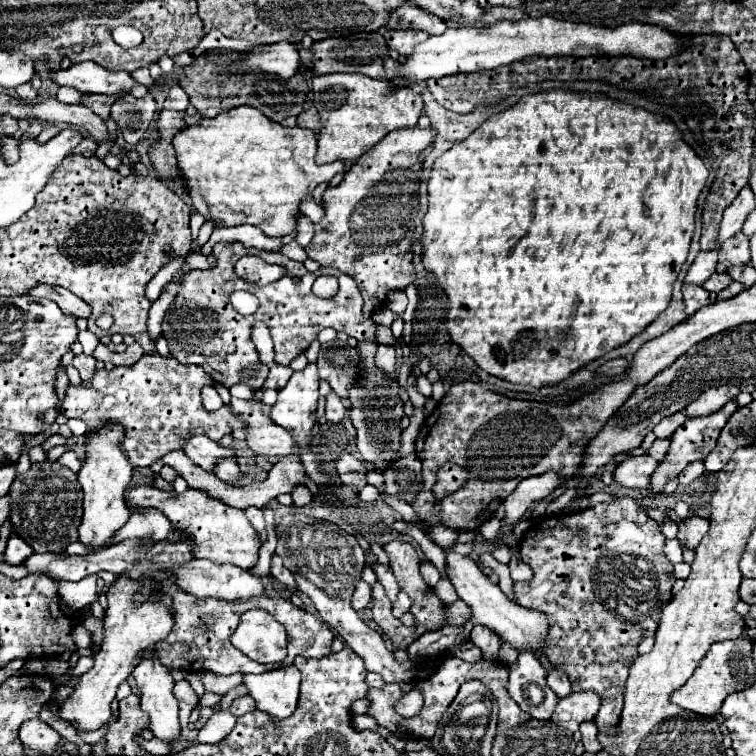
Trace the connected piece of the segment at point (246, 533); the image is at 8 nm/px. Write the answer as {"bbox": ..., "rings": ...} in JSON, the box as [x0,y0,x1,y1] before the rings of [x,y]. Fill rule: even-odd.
{"bbox":[127,486,261,568],"rings":[[[135,486],[129,490],[127,498],[129,508],[159,508],[167,520],[171,522],[173,530],[179,530],[191,544],[193,544],[193,556],[197,558],[209,558],[215,564],[233,564],[239,568],[253,568],[257,564],[257,552],[261,548],[259,534],[249,524],[243,510],[231,508],[219,500],[207,498],[199,490],[185,490],[183,494],[171,494],[161,492],[153,486]]]}

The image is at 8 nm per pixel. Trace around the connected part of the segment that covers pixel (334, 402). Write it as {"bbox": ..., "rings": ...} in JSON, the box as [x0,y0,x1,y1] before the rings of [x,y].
{"bbox":[325,392,345,424],"rings":[[[331,392],[331,394],[327,394],[327,408],[325,408],[325,418],[329,420],[329,422],[333,422],[333,424],[337,424],[341,418],[345,416],[345,404],[343,404],[343,400],[335,394],[335,392]]]}

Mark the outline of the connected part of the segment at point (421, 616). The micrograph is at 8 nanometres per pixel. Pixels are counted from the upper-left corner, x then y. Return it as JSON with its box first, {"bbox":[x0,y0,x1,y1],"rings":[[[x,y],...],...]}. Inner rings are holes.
{"bbox":[381,540,447,650],"rings":[[[393,540],[393,542],[387,542],[383,546],[383,550],[387,552],[389,556],[389,566],[401,586],[403,592],[407,592],[407,596],[411,598],[411,614],[415,618],[415,626],[403,626],[401,624],[401,630],[381,630],[381,634],[385,634],[387,638],[391,638],[393,646],[395,648],[401,648],[401,650],[407,650],[411,642],[415,642],[421,634],[425,632],[431,632],[431,630],[439,630],[447,618],[447,612],[445,612],[445,604],[435,596],[435,592],[431,590],[431,586],[425,584],[425,580],[421,578],[419,574],[419,554],[417,550],[409,544],[409,542],[401,542],[401,540]]]}

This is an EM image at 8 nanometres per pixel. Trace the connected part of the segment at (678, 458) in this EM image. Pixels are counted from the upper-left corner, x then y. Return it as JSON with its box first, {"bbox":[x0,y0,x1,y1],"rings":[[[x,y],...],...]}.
{"bbox":[651,400,737,492],"rings":[[[731,400],[731,402],[727,402],[727,406],[723,406],[723,410],[719,410],[719,414],[709,414],[707,418],[687,418],[685,424],[679,426],[679,428],[675,430],[675,434],[671,436],[671,450],[669,450],[667,458],[657,466],[655,474],[651,476],[651,490],[653,490],[653,492],[661,492],[663,486],[665,486],[665,482],[677,478],[679,472],[681,472],[687,464],[691,464],[691,462],[695,462],[695,460],[703,460],[703,458],[715,448],[717,438],[719,438],[719,432],[723,430],[725,422],[731,418],[731,414],[733,414],[735,410],[737,410],[737,404]]]}

